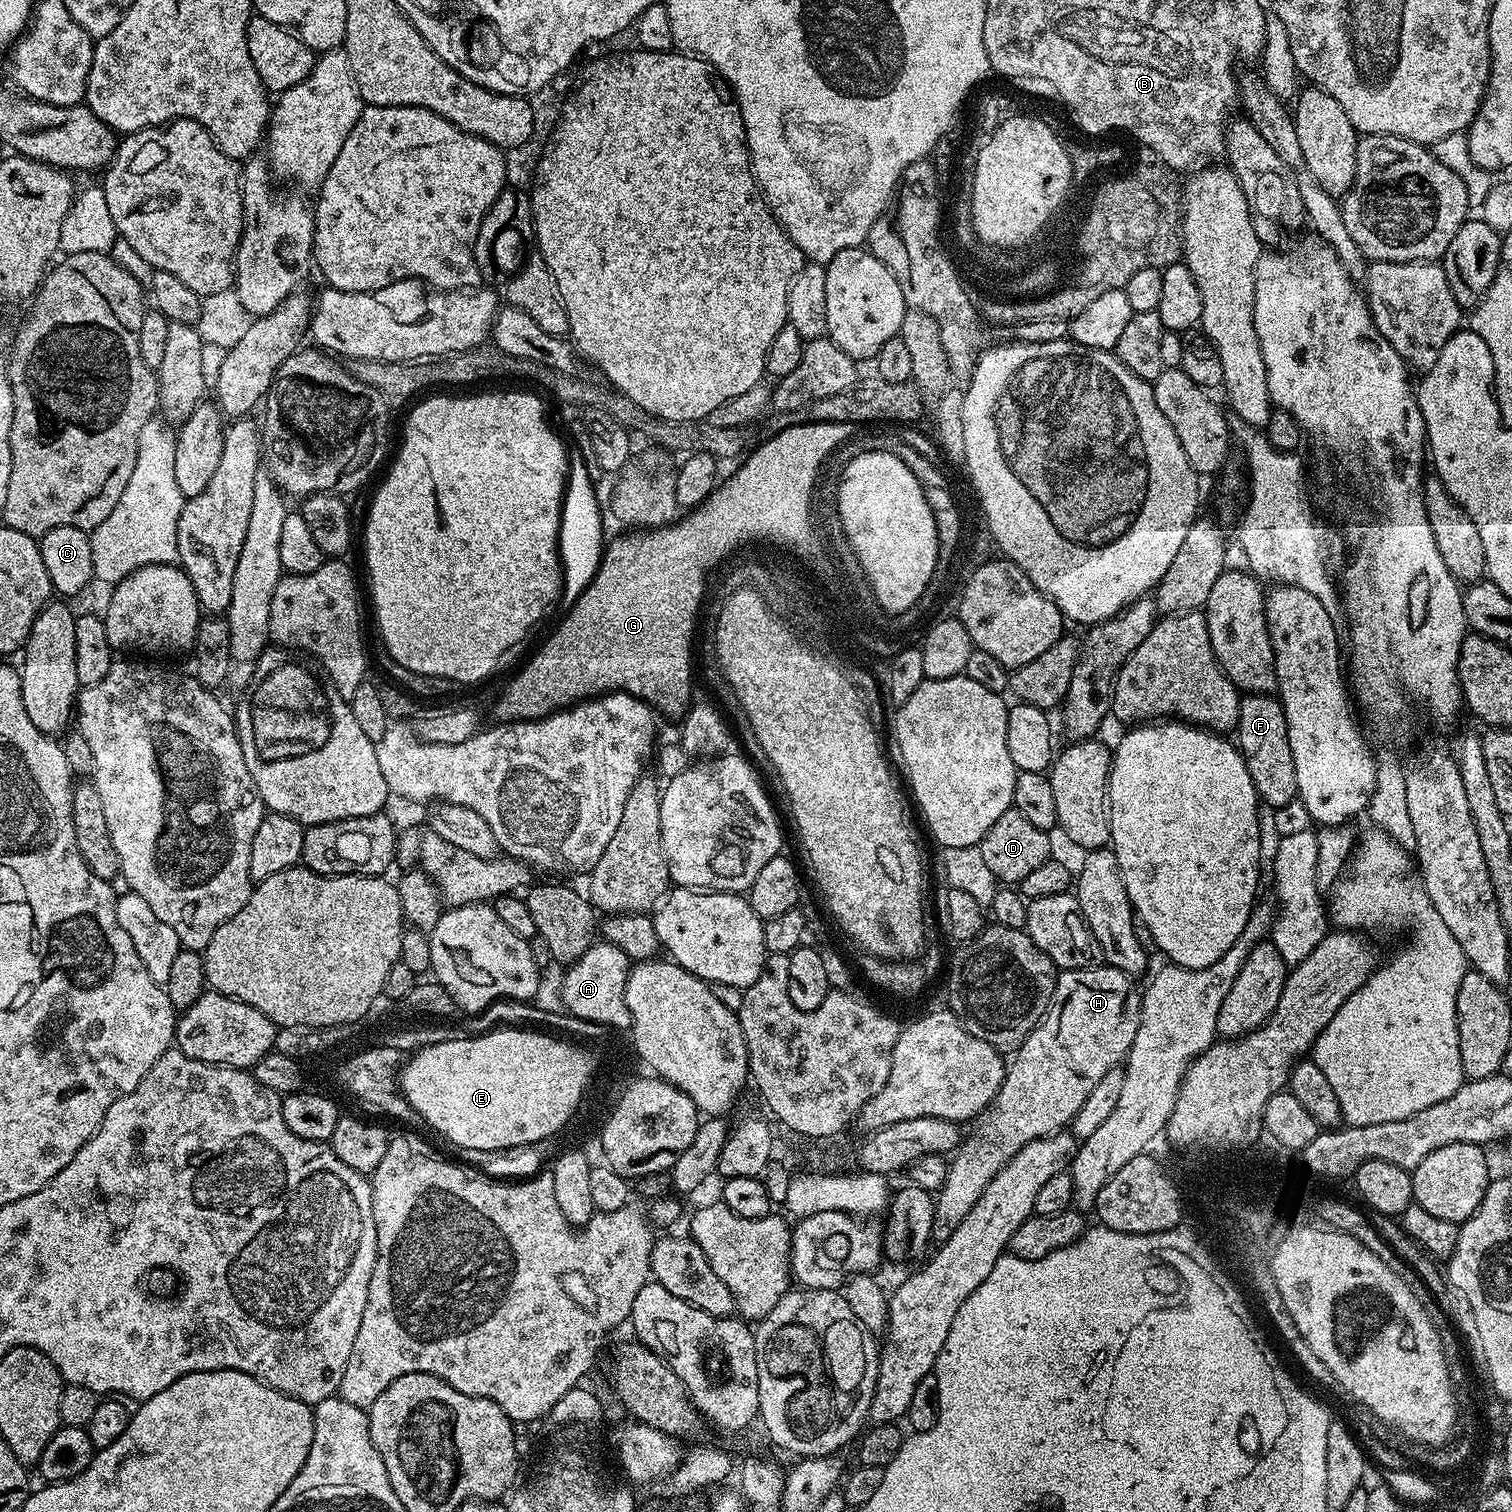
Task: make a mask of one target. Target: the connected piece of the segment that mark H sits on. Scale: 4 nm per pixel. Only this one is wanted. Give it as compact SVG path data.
M1107 966L1099 968L1070 968L1061 971L1057 975L1054 994L1046 1014L1036 1023L1032 1033L1022 1042L1022 1046L1015 1049L1013 1056L1016 1057L1010 1060L1010 1063L1007 1065L1004 1081L1000 1089L997 1090L995 1098L992 1099L992 1103L988 1105L983 1115L975 1121L975 1124L977 1123L976 1129L969 1136L967 1133L963 1137L962 1143L955 1149L954 1155L951 1157L948 1173L946 1174L946 1182L934 1196L936 1205L934 1206L934 1226L932 1227L933 1241L943 1242L948 1240L950 1234L962 1222L962 1218L966 1218L966 1214L970 1214L970 1210L974 1210L974 1202L978 1202L978 1198L982 1198L982 1190L986 1190L986 1186L996 1177L1002 1165L1014 1154L1018 1154L1018 1150L1022 1150L1022 1146L1026 1146L1043 1136L1054 1136L1057 1132L1067 1129L1078 1114L1078 1110L1082 1110L1082 1102L1086 1102L1086 1098L1090 1098L1090 1090L1094 1090L1094 1086L1098 1086L1098 1082L1102 1082L1102 1078L1106 1078L1106 1074L1111 1068L1125 1063L1128 1051L1138 1034L1138 1026L1140 1025L1141 993L1138 991L1138 988L1136 992L1136 988L1132 984L1135 983L1124 972L1119 972L1117 968L1109 968Z

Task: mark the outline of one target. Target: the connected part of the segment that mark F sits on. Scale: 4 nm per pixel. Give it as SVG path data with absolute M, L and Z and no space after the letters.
M1272 694L1241 695L1234 740L1254 778L1254 790L1261 805L1284 808L1298 796L1298 774L1294 774L1294 753L1290 750L1290 734L1286 730L1286 714L1279 699Z

